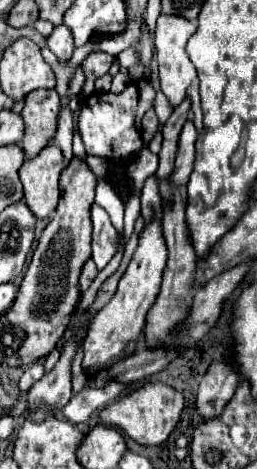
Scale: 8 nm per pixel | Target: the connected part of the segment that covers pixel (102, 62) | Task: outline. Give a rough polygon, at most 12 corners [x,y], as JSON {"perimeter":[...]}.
{"perimeter":[[92,52],[84,62],[86,86],[94,92],[94,80],[108,74],[114,56]]}

